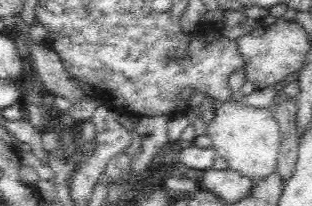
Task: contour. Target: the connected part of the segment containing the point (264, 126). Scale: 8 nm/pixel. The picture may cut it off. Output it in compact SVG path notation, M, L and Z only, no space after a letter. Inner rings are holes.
M242 90L233 92L232 96L215 108L213 121L208 126L208 136L216 155L223 157L227 168L237 171L253 183L268 178L276 168L280 146L280 127L271 108L258 108L239 104L237 97L242 97Z

